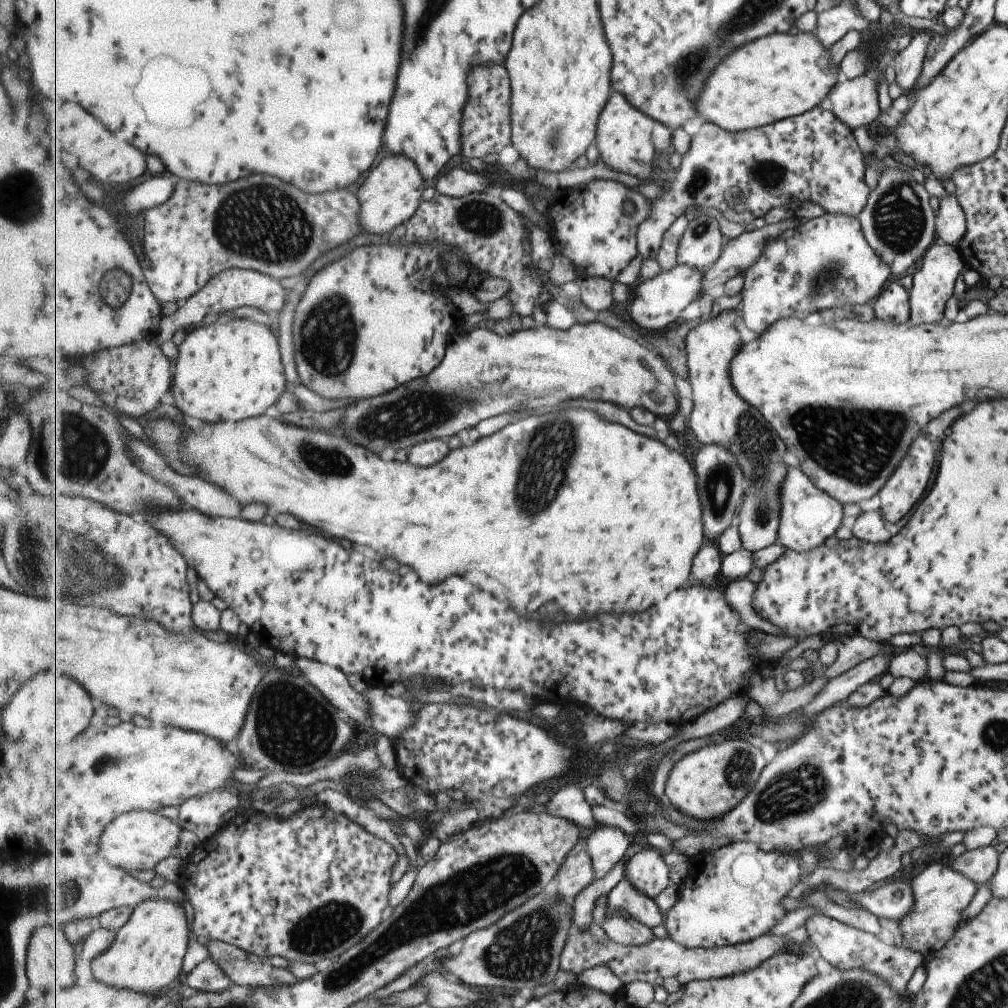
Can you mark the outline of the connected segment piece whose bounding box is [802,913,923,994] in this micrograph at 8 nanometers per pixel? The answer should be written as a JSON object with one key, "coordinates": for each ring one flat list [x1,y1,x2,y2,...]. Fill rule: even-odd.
{"coordinates":[[813,913,802,928,807,931,809,942,817,948,827,962,831,963,831,966,838,969,861,967,875,977,884,979,895,993,901,994,905,991,906,983,913,971,923,962,923,956,920,953,910,951,903,946,885,945,875,935,867,934,821,913]]}

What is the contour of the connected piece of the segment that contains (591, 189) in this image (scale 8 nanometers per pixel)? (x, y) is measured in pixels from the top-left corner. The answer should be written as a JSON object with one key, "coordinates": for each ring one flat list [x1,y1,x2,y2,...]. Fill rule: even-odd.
{"coordinates":[[593,179,577,189,556,192,549,202,546,217,550,225,548,233,557,252,575,265,579,278,603,277,614,282,637,256,639,224,652,215,653,207,654,202,643,197,635,187,615,180],[625,198,631,198,631,201],[623,202,637,207,637,214,625,216]]}

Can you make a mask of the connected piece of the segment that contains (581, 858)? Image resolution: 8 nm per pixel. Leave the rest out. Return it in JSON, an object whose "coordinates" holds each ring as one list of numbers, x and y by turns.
{"coordinates":[[575,848,565,859,557,876,555,894,560,899,571,901,597,879,592,856,588,851,579,851]]}

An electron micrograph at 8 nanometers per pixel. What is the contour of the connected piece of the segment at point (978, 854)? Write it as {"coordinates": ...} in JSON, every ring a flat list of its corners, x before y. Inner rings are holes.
{"coordinates":[[991,846,965,851,955,857,950,868,961,873,975,886,980,886,989,881,997,868,998,855]]}

